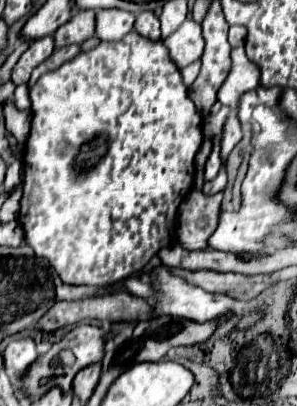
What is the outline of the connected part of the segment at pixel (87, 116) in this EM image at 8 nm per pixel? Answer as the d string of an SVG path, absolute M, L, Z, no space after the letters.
M135 30L129 32L119 42L101 42L97 48L89 52L77 54L73 60L65 62L57 70L41 76L31 88L31 132L25 144L25 170L23 170L23 198L19 210L19 222L25 230L25 244L29 244L37 256L49 260L49 264L57 270L65 284L89 284L89 286L103 286L119 282L133 272L141 270L163 246L175 242L175 234L169 230L167 220L175 220L179 204L193 188L195 178L195 154L203 142L201 124L203 118L197 114L195 104L187 96L187 86L181 80L179 68L171 62L167 48L161 40L145 40Z

